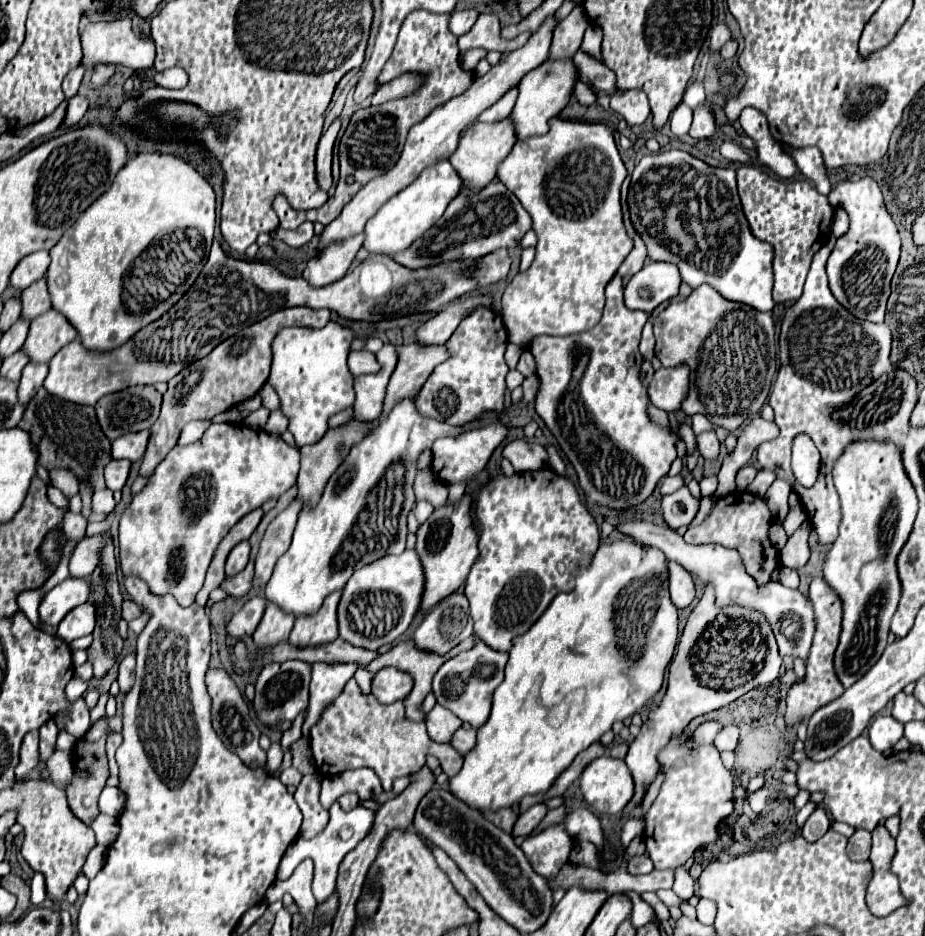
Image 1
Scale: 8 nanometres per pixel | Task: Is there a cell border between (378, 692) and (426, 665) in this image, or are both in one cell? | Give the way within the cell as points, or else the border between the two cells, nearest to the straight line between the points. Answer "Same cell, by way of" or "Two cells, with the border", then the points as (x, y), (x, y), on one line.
Two cells, with the border (374, 675), (388, 667), (408, 672), (413, 677), (414, 686), (412, 692), (404, 701)

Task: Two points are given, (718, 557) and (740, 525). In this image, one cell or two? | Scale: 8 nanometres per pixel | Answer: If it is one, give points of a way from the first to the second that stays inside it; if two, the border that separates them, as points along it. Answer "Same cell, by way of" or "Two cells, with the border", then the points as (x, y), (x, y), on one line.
Two cells, with the border (683, 537), (692, 545), (714, 544), (728, 549), (735, 549), (741, 555), (747, 574), (754, 578), (754, 583), (757, 583), (758, 587), (767, 584)

